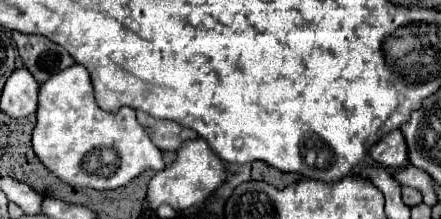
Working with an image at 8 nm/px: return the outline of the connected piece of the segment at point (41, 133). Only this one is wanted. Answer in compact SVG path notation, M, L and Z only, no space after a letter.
M73 64L63 72L51 76L39 90L39 108L37 108L37 124L33 128L33 150L39 160L63 182L71 186L87 186L95 190L111 190L119 186L127 186L141 172L153 168L163 170L163 152L151 142L147 130L137 122L133 108L121 108L117 114L105 112L97 106L93 84L87 68Z

